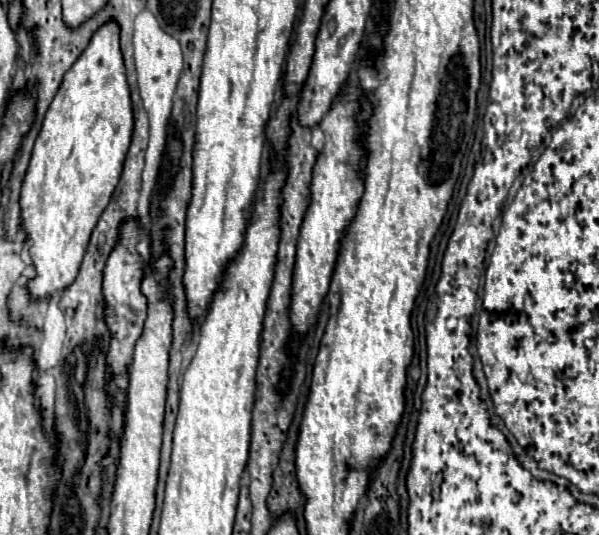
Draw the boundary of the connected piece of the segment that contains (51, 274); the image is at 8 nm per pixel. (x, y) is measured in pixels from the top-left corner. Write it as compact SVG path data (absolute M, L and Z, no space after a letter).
M109 20L95 30L85 52L67 70L63 84L45 114L43 128L35 140L31 164L23 180L21 216L27 236L33 240L31 258L37 268L37 276L29 280L29 290L33 292L33 296L43 298L55 294L75 280L89 236L119 182L123 160L131 144L131 132L133 106L119 46L119 24L115 20Z

